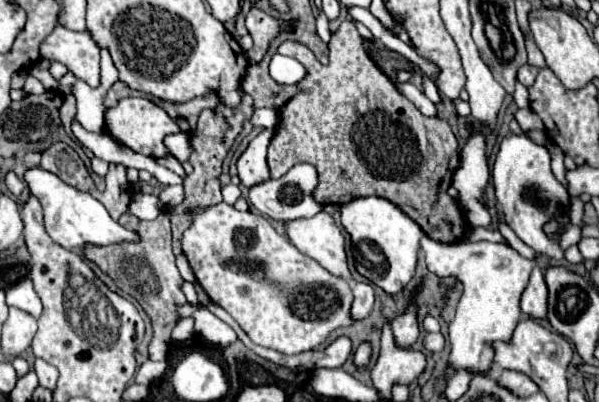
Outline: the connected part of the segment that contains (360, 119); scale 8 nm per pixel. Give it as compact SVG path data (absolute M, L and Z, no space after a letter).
M345 20L339 26L339 34L343 34L343 68L319 64L313 54L305 54L305 46L299 42L283 42L277 50L279 54L299 60L307 68L307 76L297 82L299 92L279 110L279 124L271 138L267 156L271 178L281 178L289 168L293 168L293 164L309 162L319 174L317 188L313 190L313 198L319 204L345 204L359 196L381 196L411 216L429 238L439 242L461 240L465 234L465 220L457 202L447 194L451 174L457 166L457 142L451 126L445 120L423 116L409 100L405 100L405 96L399 94L395 84L363 50L363 38L351 20Z

